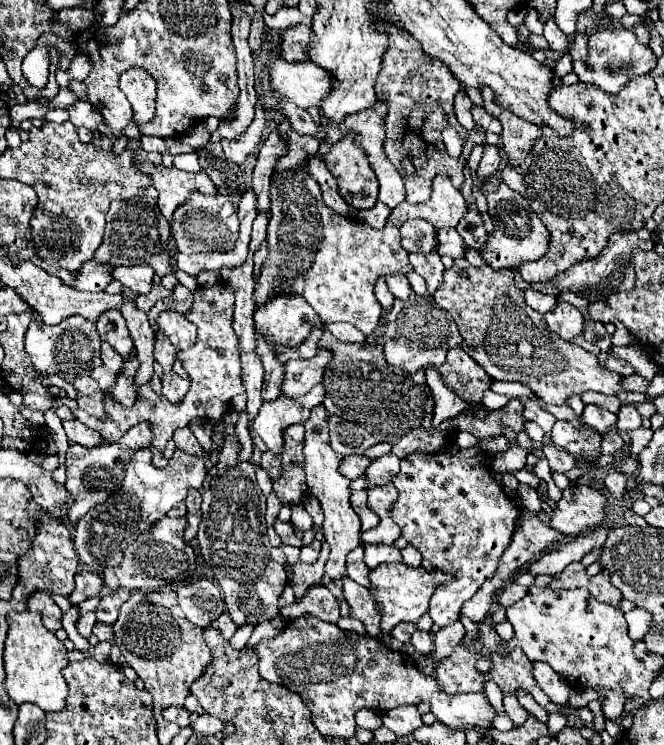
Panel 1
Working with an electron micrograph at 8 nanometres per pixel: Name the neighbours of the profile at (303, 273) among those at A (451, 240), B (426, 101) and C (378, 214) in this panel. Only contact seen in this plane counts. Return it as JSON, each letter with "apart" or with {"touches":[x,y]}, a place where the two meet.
{"A":{"touches":[446,226]},"B":{"touches":[431,188]},"C":{"touches":[369,224]}}

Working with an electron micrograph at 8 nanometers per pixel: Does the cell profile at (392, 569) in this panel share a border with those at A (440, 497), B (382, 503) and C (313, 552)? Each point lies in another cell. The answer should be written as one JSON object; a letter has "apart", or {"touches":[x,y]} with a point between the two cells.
{"A":{"touches":[438,585]},"B":"apart","C":"apart"}

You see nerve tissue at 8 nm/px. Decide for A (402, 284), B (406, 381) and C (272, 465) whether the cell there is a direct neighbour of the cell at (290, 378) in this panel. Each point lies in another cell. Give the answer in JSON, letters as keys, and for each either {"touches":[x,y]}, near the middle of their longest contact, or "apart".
{"A":"apart","B":{"touches":[329,361]},"C":"apart"}

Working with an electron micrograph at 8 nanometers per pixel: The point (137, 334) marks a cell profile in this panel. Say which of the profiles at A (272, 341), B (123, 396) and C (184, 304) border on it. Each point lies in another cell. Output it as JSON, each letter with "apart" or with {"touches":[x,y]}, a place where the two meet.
{"A":"apart","B":{"touches":[136,370]},"C":{"touches":[150,324]}}

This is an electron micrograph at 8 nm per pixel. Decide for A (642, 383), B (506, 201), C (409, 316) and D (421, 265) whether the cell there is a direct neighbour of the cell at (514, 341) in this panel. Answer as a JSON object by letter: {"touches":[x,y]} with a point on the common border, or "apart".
{"A":{"touches":[624,385]},"B":{"touches":[498,268]},"C":{"touches":[451,318]},"D":{"touches":[441,282]}}

